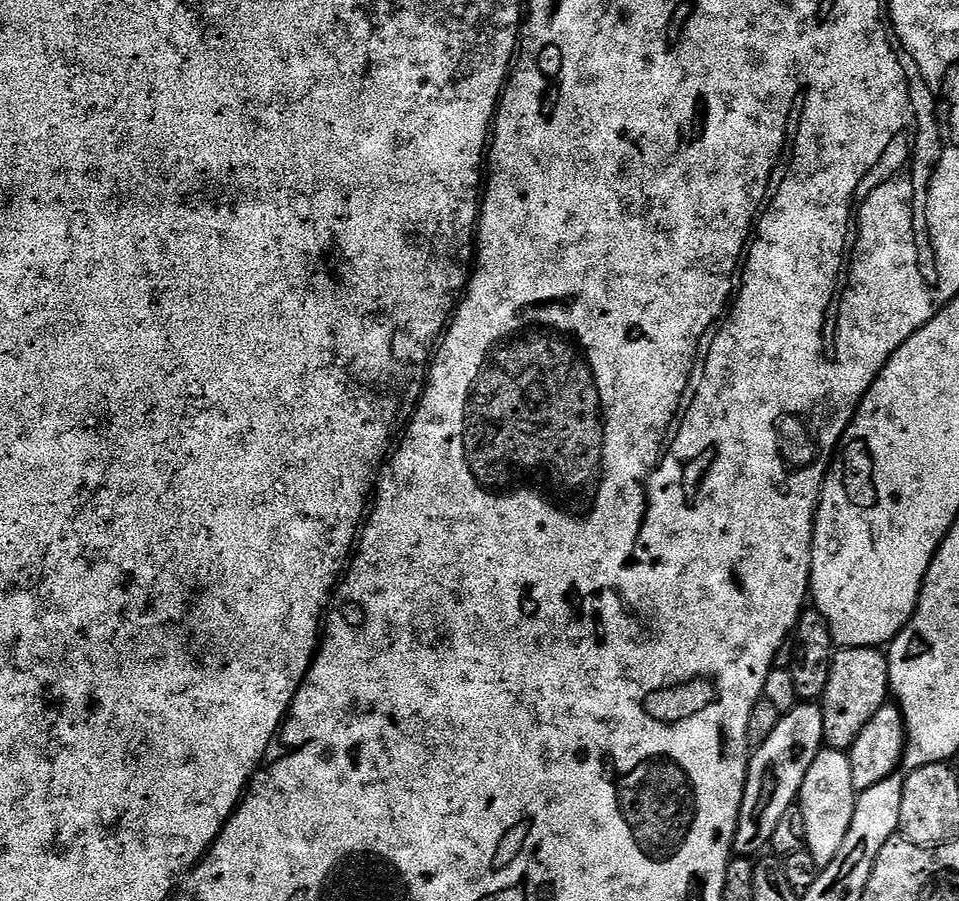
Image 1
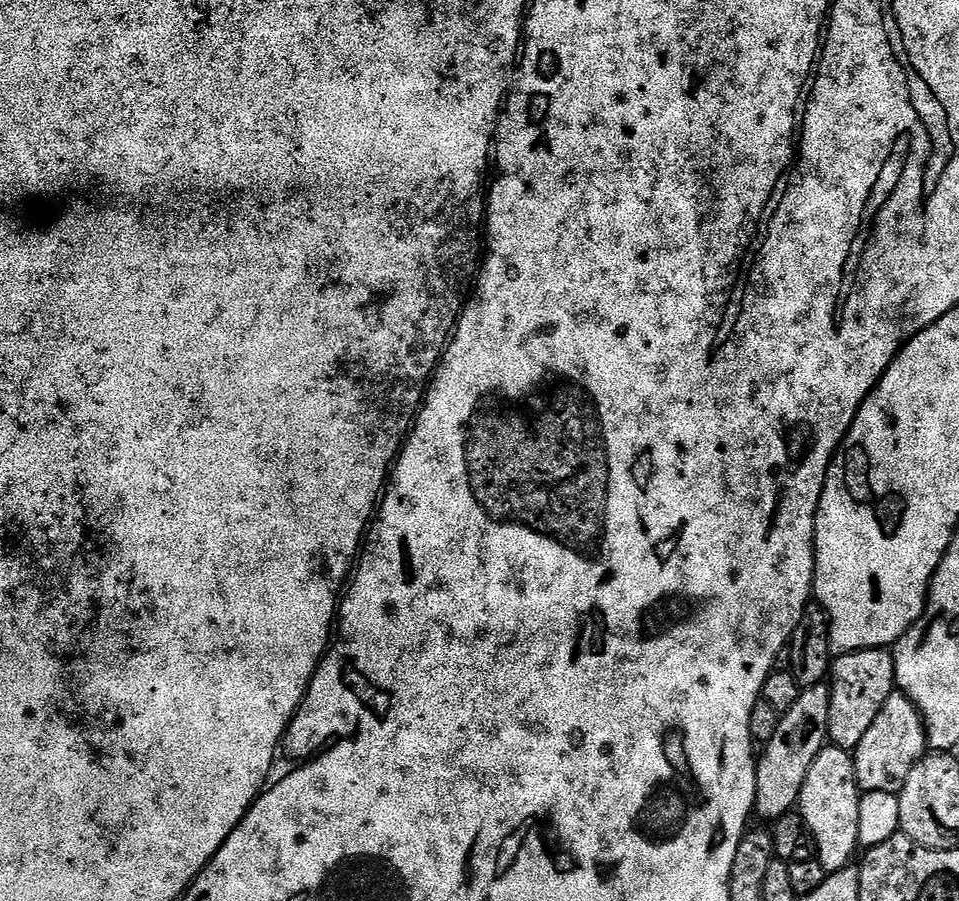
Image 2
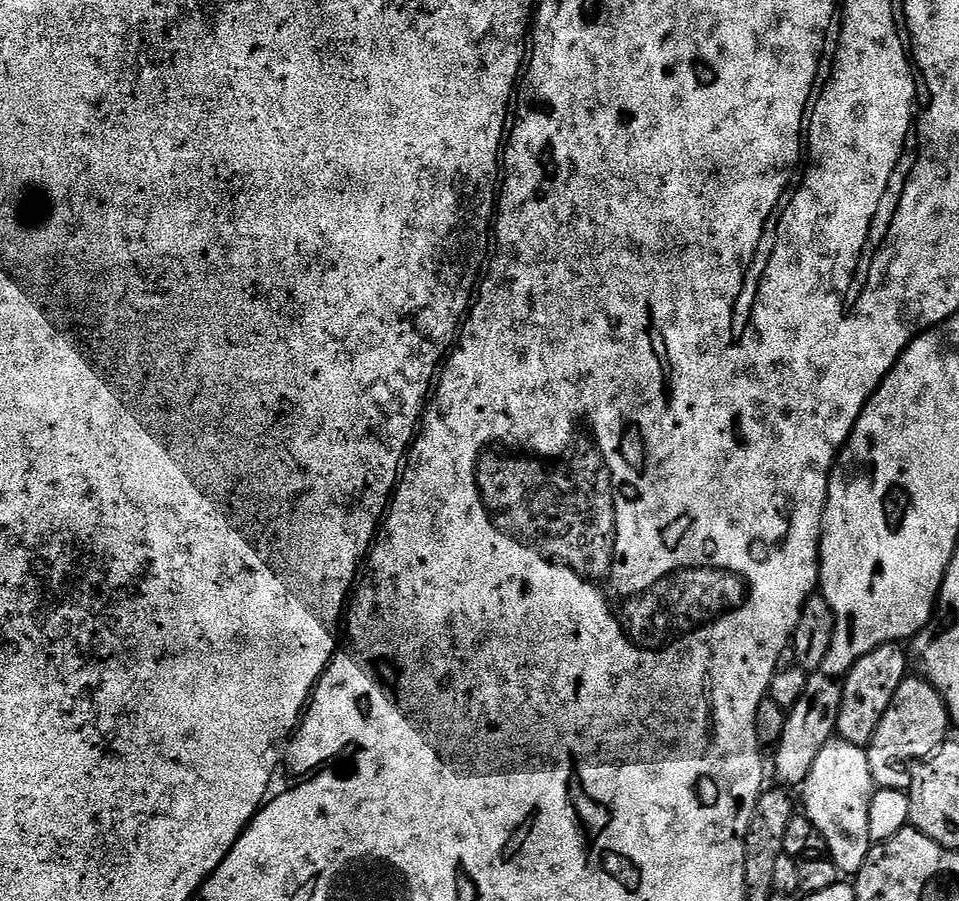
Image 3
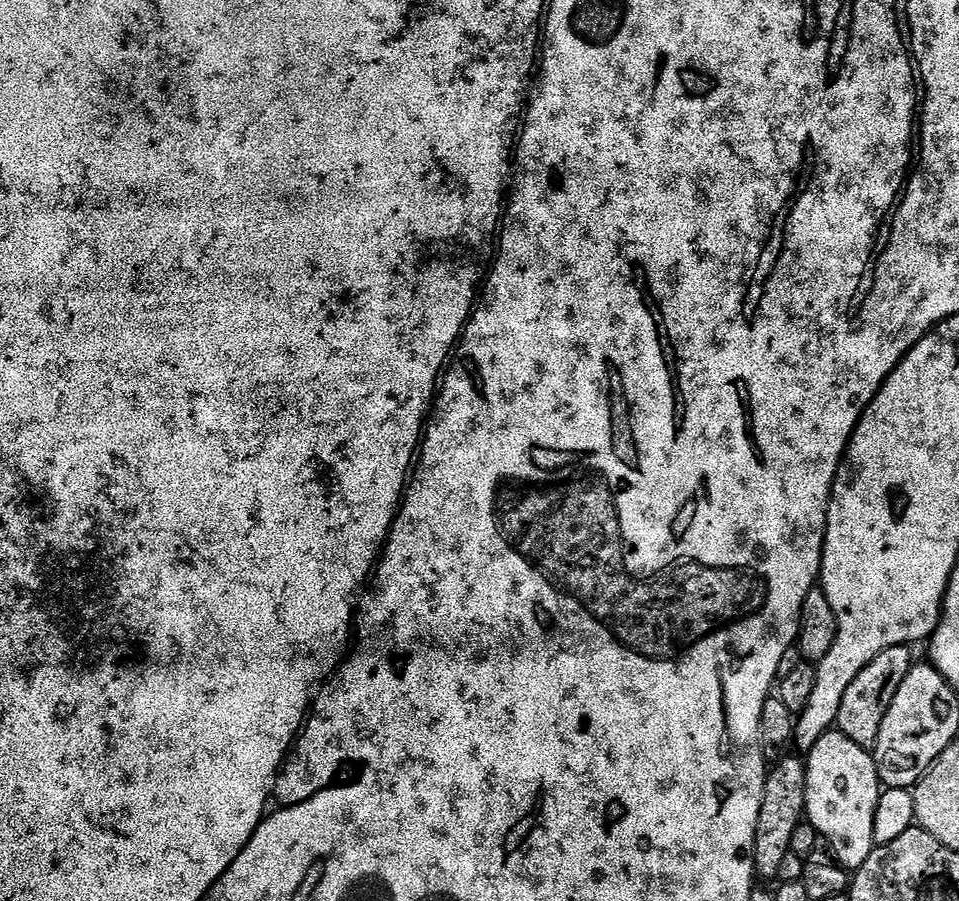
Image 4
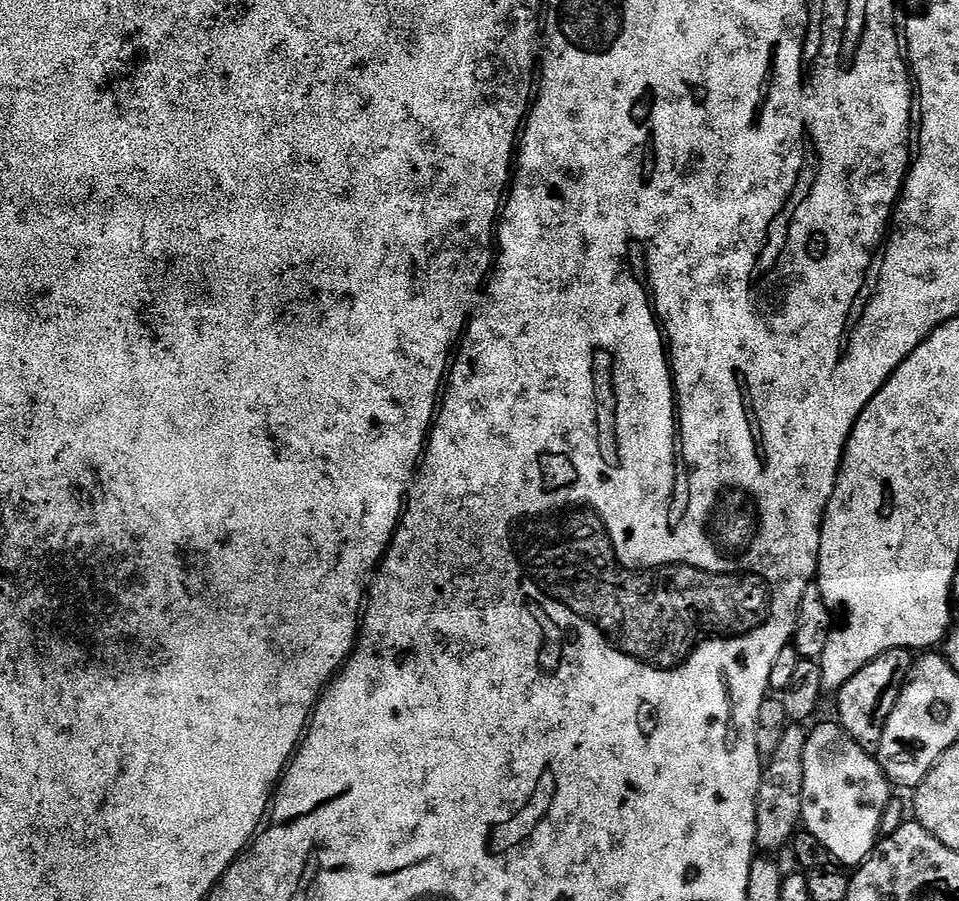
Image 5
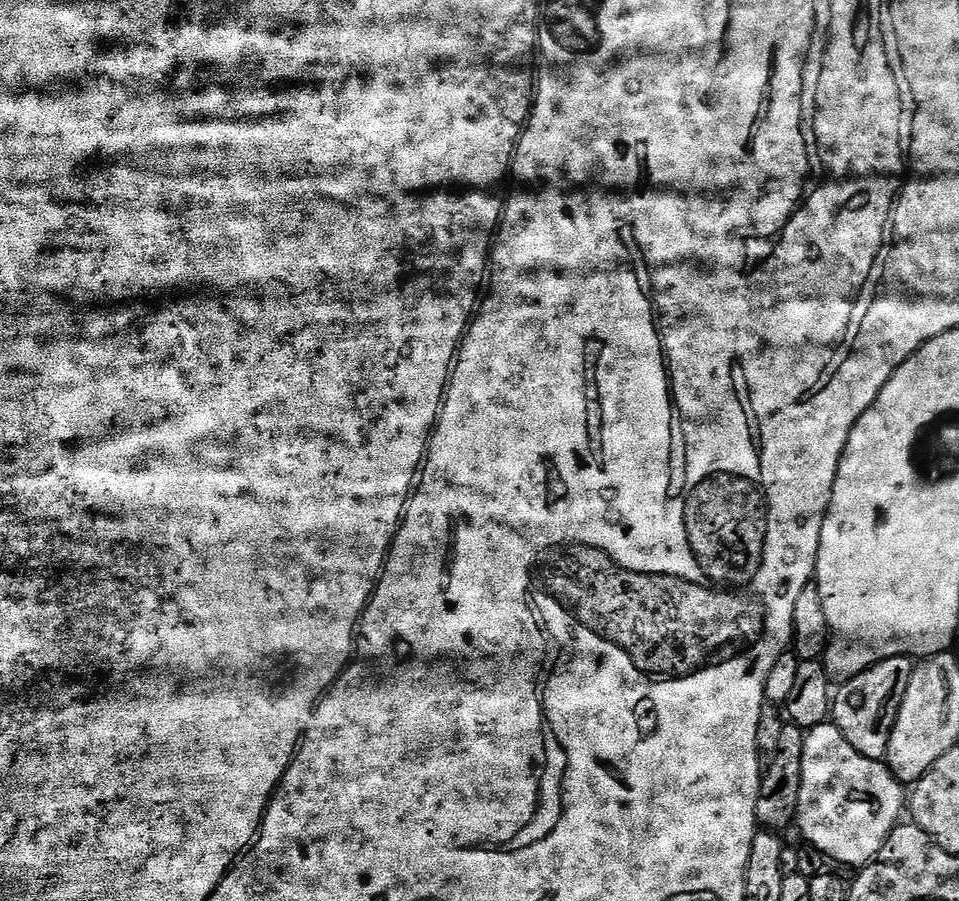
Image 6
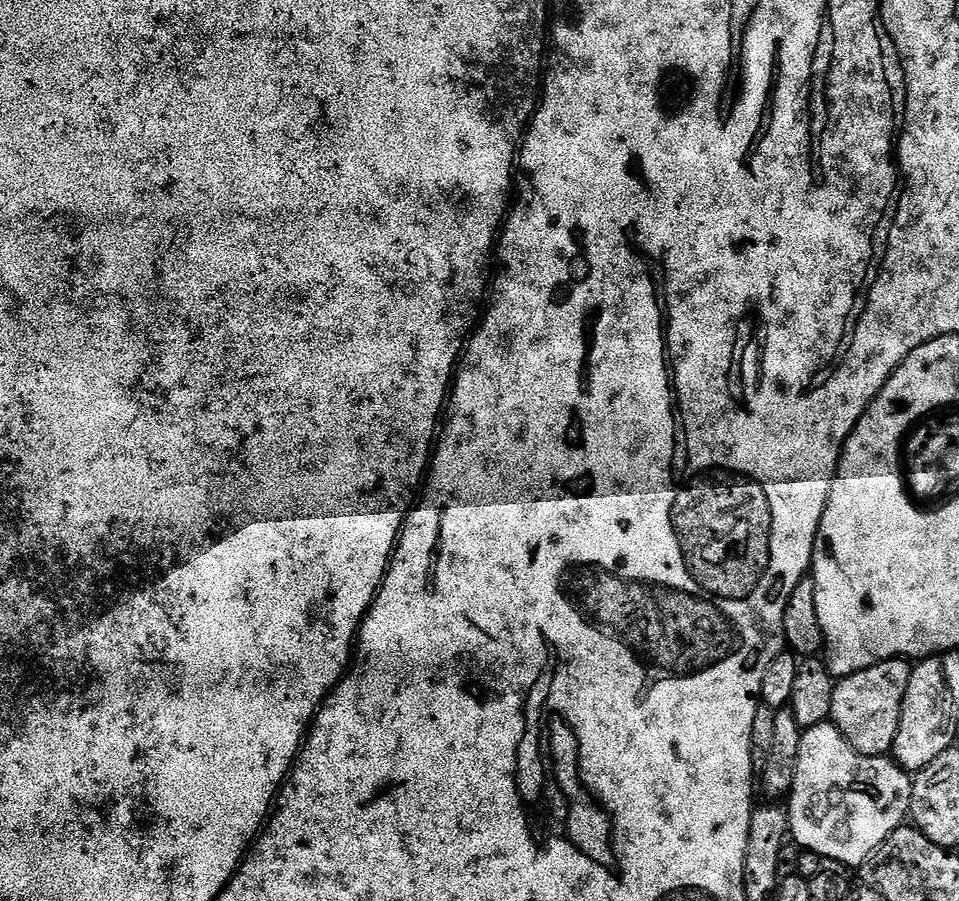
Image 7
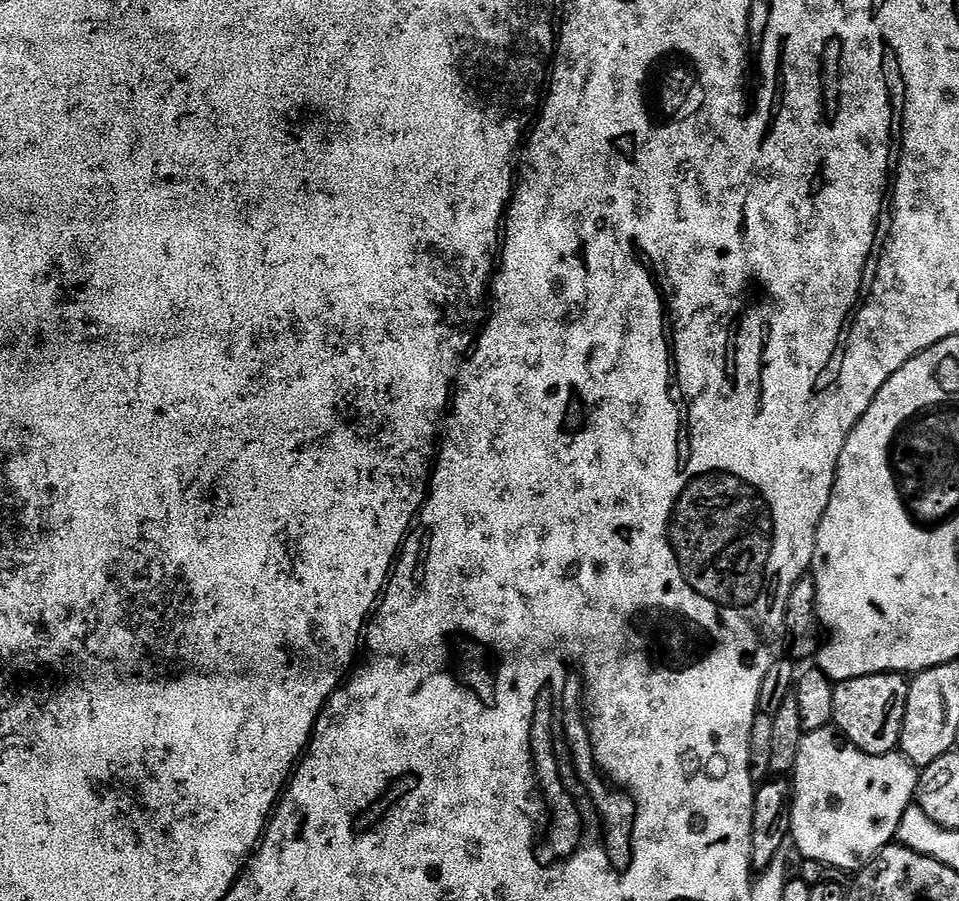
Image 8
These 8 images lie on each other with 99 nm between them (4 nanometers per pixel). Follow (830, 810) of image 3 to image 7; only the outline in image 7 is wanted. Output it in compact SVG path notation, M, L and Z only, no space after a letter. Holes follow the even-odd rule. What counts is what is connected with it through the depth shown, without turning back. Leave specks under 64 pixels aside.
M831 722L803 729L792 791L786 800L791 839L797 840L803 851L818 854L825 861L837 860L840 866L863 865L871 861L890 833L905 823L912 807L912 781L913 777L895 759L855 752Z

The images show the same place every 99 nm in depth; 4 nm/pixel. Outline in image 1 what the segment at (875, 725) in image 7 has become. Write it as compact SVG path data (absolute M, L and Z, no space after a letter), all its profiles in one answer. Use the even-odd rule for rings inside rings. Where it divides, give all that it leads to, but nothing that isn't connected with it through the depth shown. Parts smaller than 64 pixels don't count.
M840 648L833 655L830 682L826 682L822 697L825 745L847 753L858 734L862 734L866 722L889 700L887 655L880 648Z

